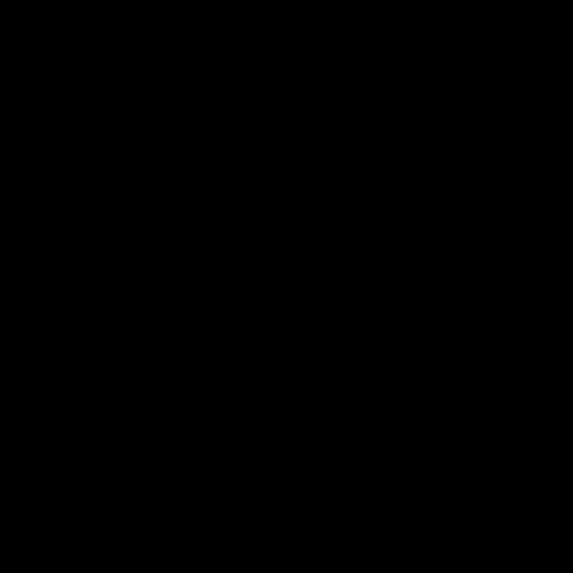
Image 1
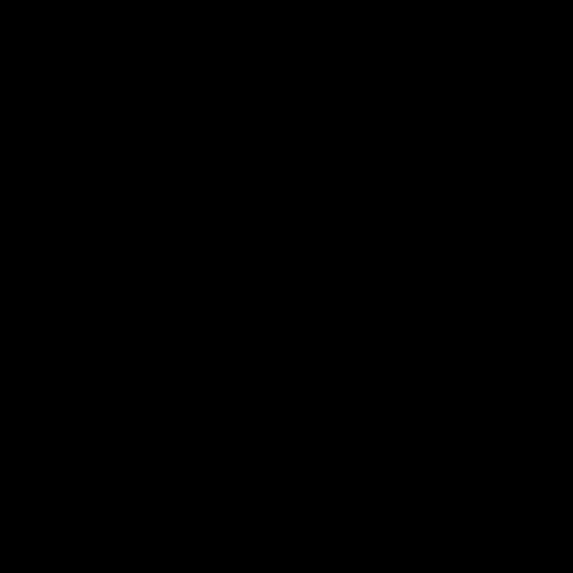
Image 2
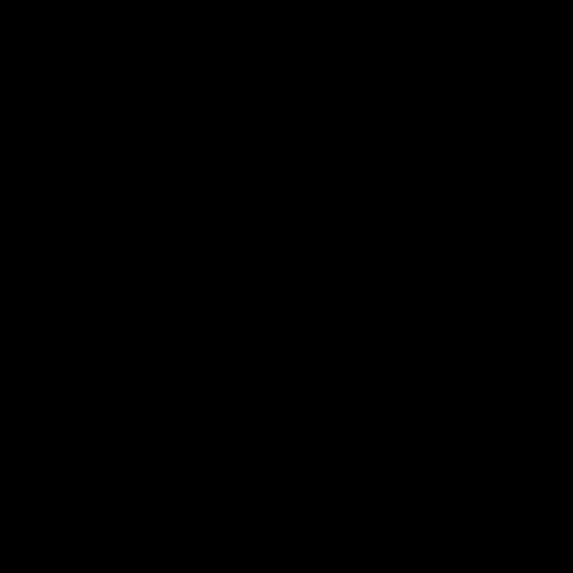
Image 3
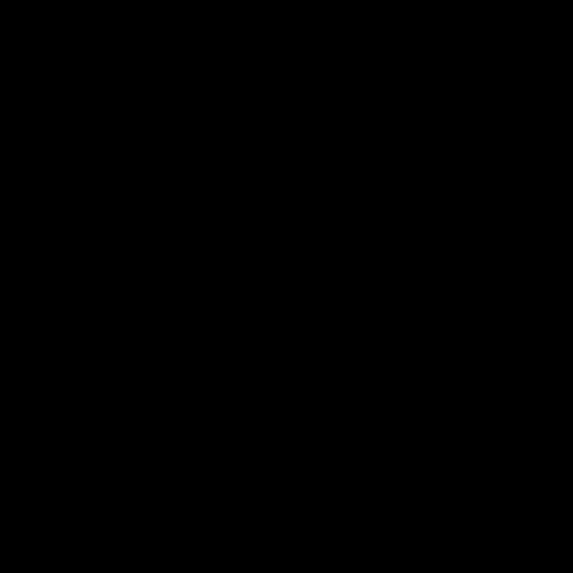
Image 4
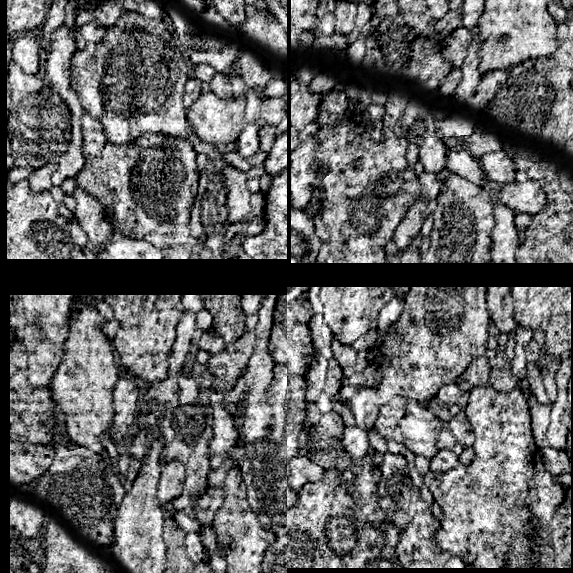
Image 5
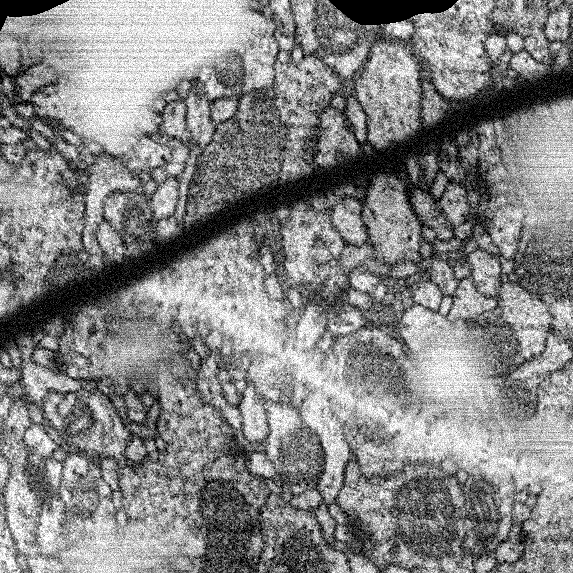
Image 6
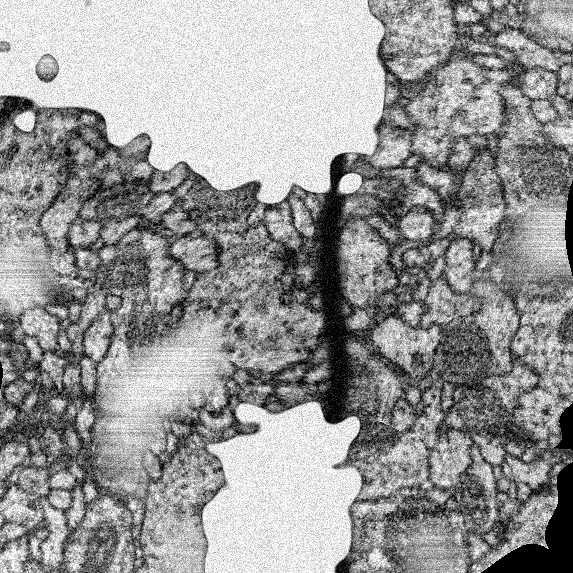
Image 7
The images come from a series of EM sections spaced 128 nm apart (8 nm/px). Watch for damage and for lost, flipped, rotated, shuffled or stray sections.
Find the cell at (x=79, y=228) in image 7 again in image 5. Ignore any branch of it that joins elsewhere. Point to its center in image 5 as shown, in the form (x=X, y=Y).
(x=433, y=154)

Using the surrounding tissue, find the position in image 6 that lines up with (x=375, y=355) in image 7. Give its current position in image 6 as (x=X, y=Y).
(x=395, y=340)

